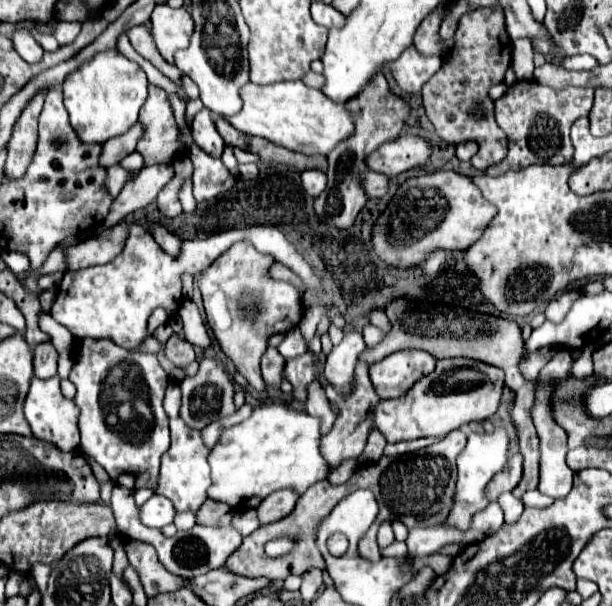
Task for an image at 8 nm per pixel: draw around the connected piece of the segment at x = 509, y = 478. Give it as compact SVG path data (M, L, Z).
M510 454L504 470L500 474L496 474L496 478L488 484L486 488L486 496L494 502L502 492L506 490L514 490L514 486L520 482L522 478L522 454Z

